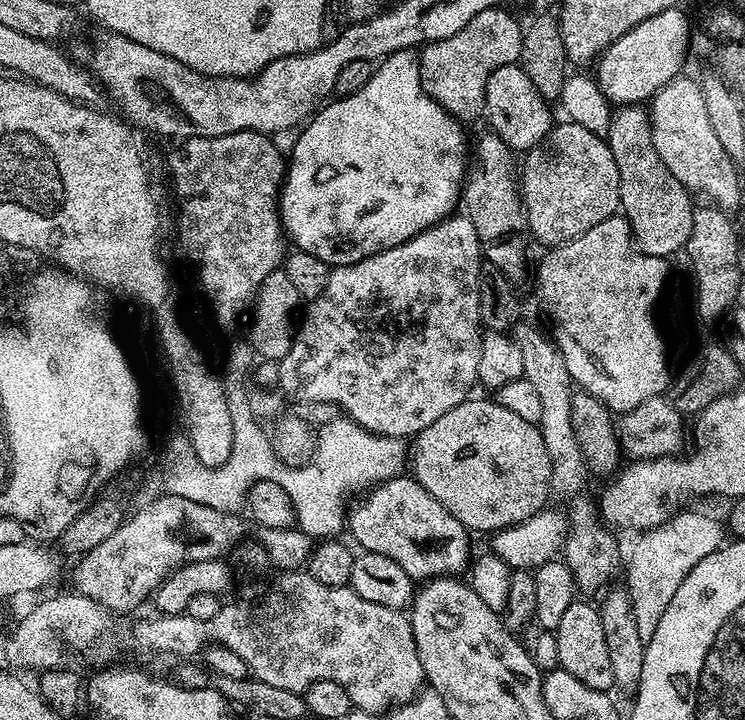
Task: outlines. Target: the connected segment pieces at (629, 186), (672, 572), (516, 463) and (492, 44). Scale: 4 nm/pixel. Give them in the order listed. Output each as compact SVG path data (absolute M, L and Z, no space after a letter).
M640 106L617 107L606 139L620 175L620 212L632 227L633 241L648 256L672 258L675 252L683 253L694 226L693 197L658 158L649 113Z
M677 511L665 524L639 533L632 553L626 556L626 587L632 596L634 619L638 621L638 635L645 641L654 638L654 630L658 630L658 622L662 614L666 614L666 606L670 606L670 598L678 594L678 586L702 562L702 558L710 558L726 543L726 528L712 516L704 512Z
M495 399L462 401L454 406L454 410L442 414L438 422L416 433L411 444L411 475L451 516L458 518L458 522L473 533L495 534L501 528L520 524L534 513L543 512L549 503L552 463L539 427L526 422L526 418L518 418L514 410L506 410L506 406L496 403Z
M497 6L482 10L482 14L474 14L474 18L470 18L470 22L458 30L458 34L450 34L450 38L423 45L418 59L420 81L426 94L430 94L430 98L434 98L461 122L469 122L475 116L483 117L486 82L494 70L521 59L524 31L522 24L503 6Z

